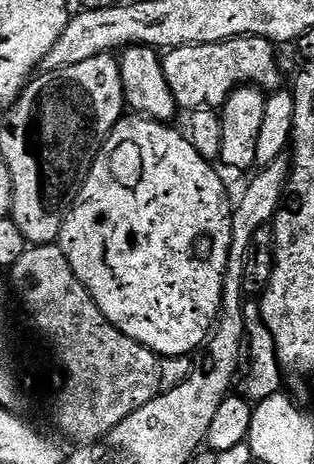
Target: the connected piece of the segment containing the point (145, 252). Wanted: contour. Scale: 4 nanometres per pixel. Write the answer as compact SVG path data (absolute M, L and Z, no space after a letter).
M133 117L133 120L122 121L113 126L105 142L101 144L97 158L93 160L93 168L89 170L89 176L77 199L73 202L73 208L69 210L69 216L65 218L65 224L61 230L59 245L71 265L71 269L79 277L79 281L89 290L89 296L99 305L99 309L109 319L111 325L115 325L124 335L131 337L136 343L141 343L147 349L151 349L158 357L189 357L193 350L200 348L210 338L211 332L217 322L217 316L221 310L221 290L225 280L225 270L229 260L231 249L231 221L233 220L233 207L229 195L225 192L225 183L217 176L217 171L212 162L204 159L191 145L191 141L184 134L181 135L173 128L173 125L158 123L156 119Z

